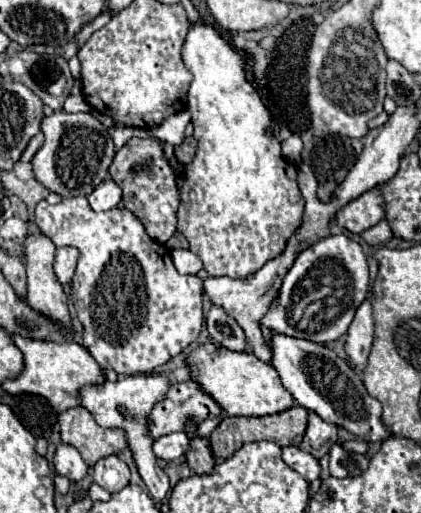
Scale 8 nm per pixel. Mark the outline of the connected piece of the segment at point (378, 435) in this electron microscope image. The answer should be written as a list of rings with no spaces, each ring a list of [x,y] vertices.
[[[270,332],[272,342],[272,360],[270,364],[282,378],[284,388],[294,396],[294,400],[304,406],[306,410],[314,410],[322,420],[334,422],[348,432],[364,438],[366,442],[382,442],[388,438],[388,430],[380,420],[382,404],[372,398],[360,376],[348,366],[346,360],[338,358],[330,348],[324,344],[316,344],[302,338],[282,336],[280,332]]]

